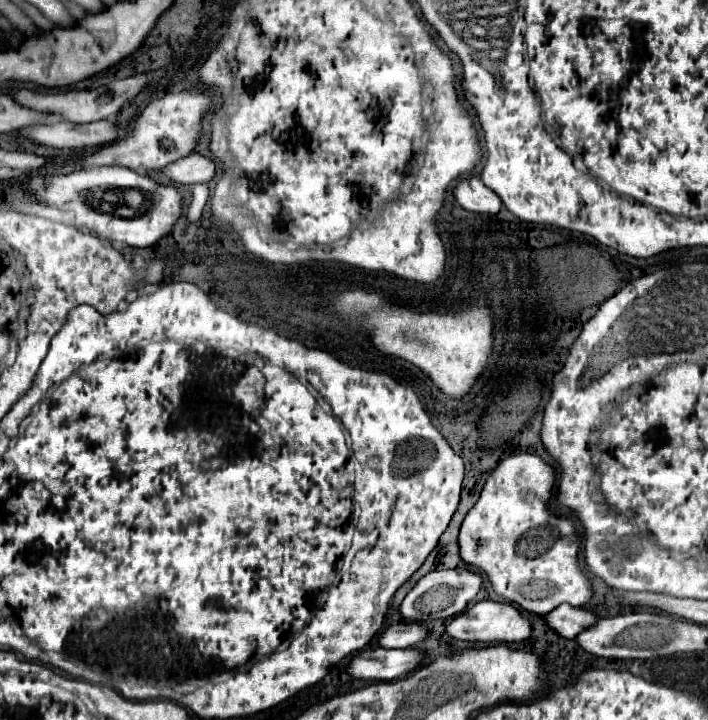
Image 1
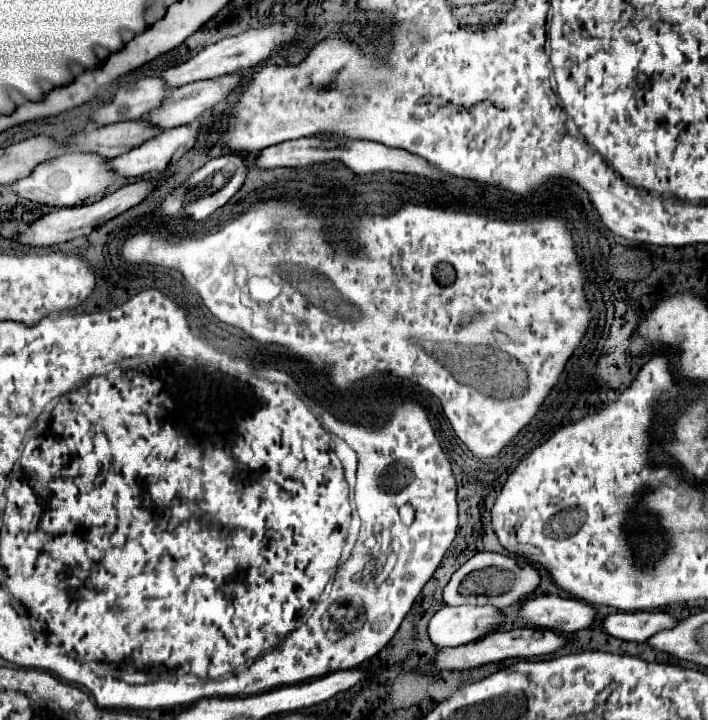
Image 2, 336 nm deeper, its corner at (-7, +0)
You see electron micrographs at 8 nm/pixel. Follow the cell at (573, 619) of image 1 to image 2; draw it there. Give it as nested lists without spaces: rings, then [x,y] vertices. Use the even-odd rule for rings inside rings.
[[[615,612],[603,620],[603,630],[621,640],[647,642],[657,632],[677,624],[679,618],[667,612]]]

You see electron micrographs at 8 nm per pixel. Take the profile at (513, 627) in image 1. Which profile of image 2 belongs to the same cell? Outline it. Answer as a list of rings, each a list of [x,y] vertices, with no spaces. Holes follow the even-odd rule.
[[[533,596],[527,598],[521,608],[521,618],[547,630],[571,634],[589,628],[597,616],[597,610],[577,598],[563,596]]]

